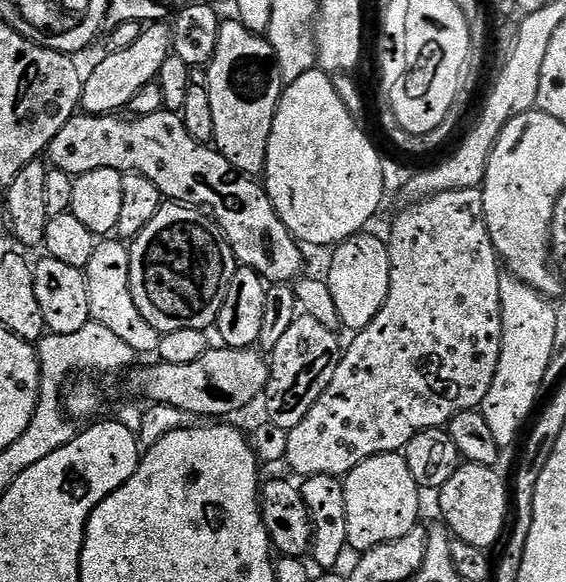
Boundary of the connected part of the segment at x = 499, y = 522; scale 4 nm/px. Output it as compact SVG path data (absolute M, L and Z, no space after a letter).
M459 464L457 471L444 483L438 497L438 509L442 512L441 520L457 540L468 543L472 547L480 547L487 551L504 537L502 528L507 528L506 508L512 505L512 497L506 494L506 485L498 474L497 468L489 465Z

